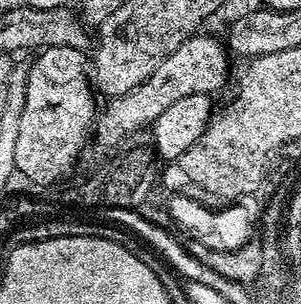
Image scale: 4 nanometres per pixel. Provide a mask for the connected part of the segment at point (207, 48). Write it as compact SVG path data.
M206 31L189 37L180 43L180 47L176 47L176 51L172 51L172 55L168 55L168 59L164 59L164 63L160 63L160 67L156 67L156 71L152 71L152 75L148 75L148 79L144 79L144 83L140 83L140 87L105 102L106 110L97 114L92 126L93 144L95 141L100 152L109 154L117 150L121 146L118 144L125 137L132 136L137 129L145 125L146 128L153 126L154 121L160 119L160 115L164 115L172 103L176 103L176 99L197 93L214 95L226 81L226 57L227 46L221 40L218 42L216 38L209 37Z

